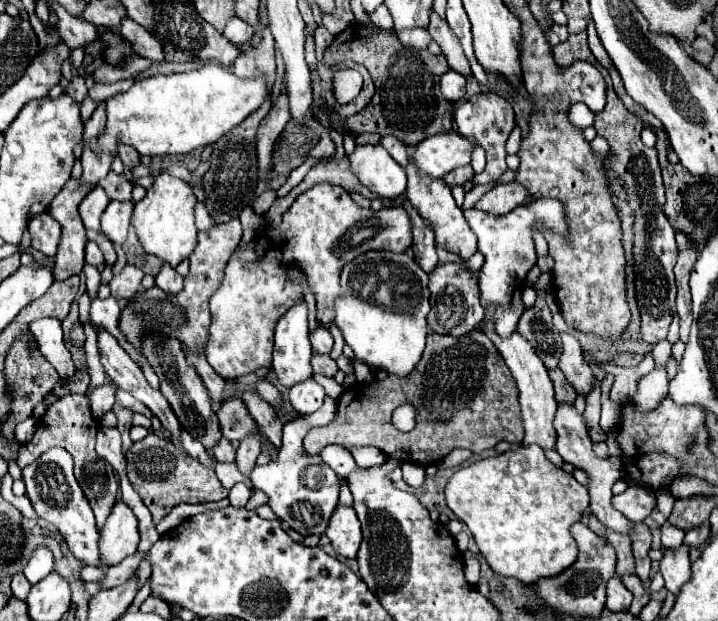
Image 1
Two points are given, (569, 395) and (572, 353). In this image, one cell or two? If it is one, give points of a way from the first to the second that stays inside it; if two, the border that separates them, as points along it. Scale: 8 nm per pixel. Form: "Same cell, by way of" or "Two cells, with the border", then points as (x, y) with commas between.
Two cells, with the border (558, 366), (578, 393)

